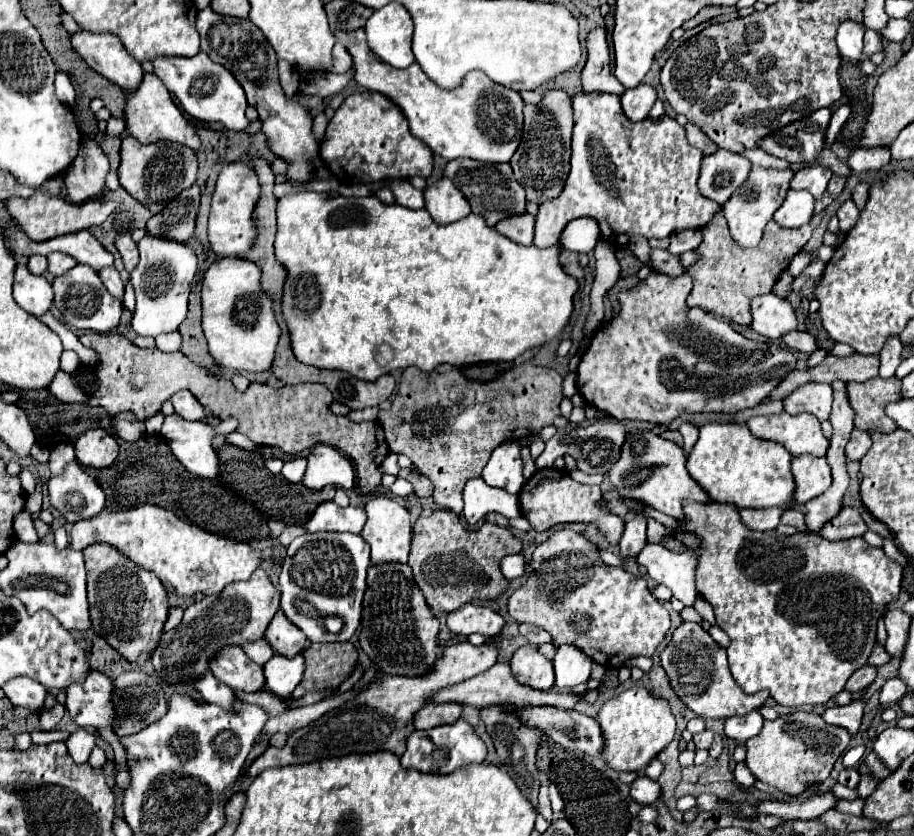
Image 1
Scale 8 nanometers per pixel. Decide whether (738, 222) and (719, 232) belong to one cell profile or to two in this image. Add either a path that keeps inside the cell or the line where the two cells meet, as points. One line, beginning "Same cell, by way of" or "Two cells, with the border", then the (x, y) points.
Two cells, with the border (722, 208), (731, 236), (742, 247), (757, 246), (761, 241), (765, 226), (773, 219)

